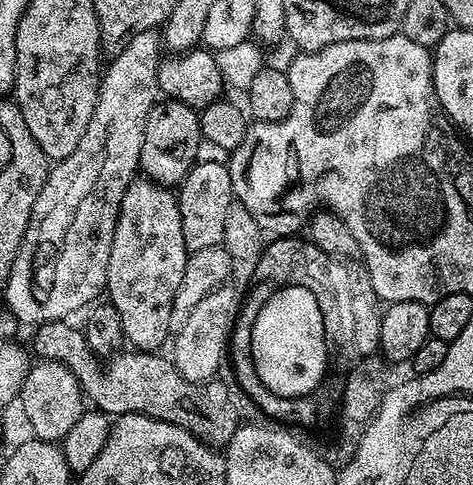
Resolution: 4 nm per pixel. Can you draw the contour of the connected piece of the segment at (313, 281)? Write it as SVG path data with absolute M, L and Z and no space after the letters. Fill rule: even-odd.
M280 236L270 240L264 251L256 260L258 273L265 281L288 286L299 286L309 289L317 298L318 308L321 309L323 332L325 333L325 345L328 362L335 370L344 372L353 359L354 318L348 314L345 308L346 288L338 281L333 281L333 273L329 269L330 259L327 254L321 252L309 239L301 239L302 236Z

